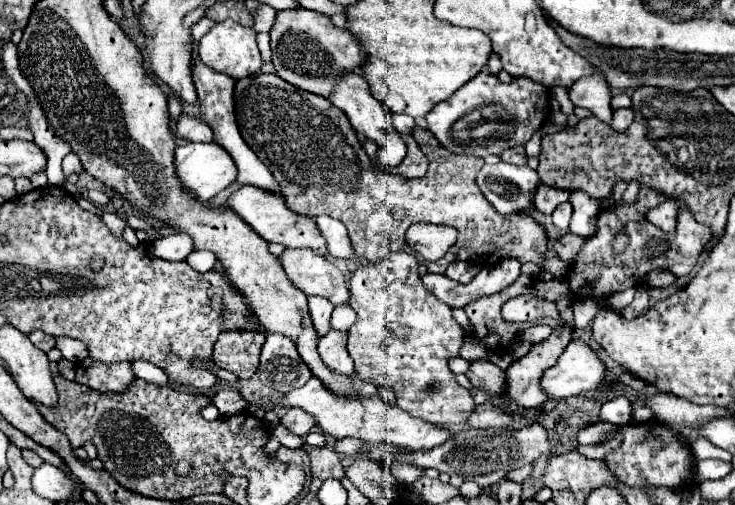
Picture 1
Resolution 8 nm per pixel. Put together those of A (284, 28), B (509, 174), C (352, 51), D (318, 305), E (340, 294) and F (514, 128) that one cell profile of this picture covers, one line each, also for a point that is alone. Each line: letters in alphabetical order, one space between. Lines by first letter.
A C
B
D
E
F

